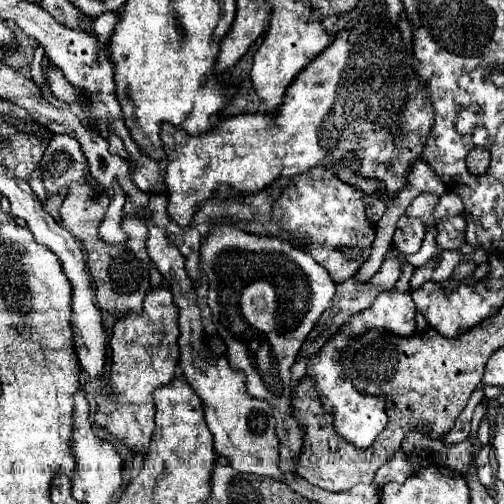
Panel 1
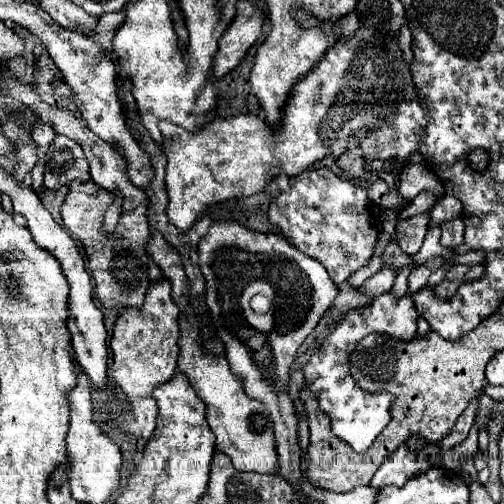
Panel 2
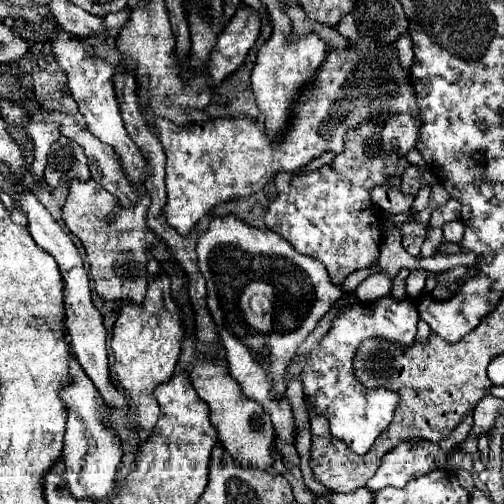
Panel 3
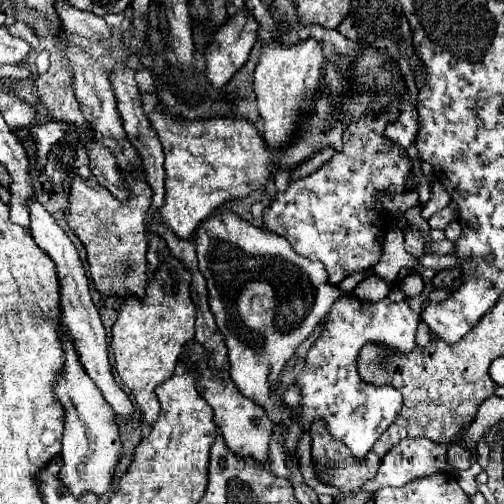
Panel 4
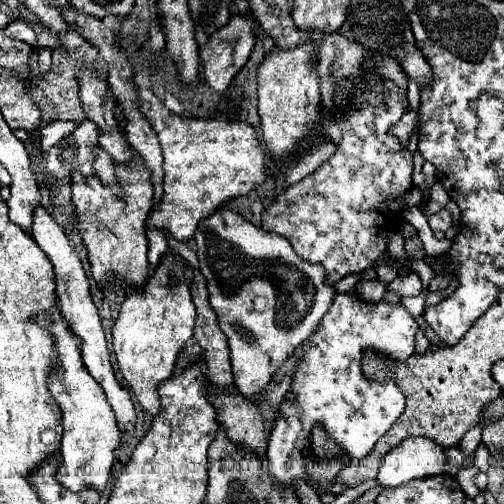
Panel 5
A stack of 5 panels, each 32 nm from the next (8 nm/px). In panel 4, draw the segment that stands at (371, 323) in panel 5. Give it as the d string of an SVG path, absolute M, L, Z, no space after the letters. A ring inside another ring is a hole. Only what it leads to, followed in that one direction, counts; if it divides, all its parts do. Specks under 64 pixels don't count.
M342 294L336 304L332 306L332 310L326 314L324 318L324 326L320 336L314 340L314 344L308 350L308 358L300 370L300 374L296 376L296 386L300 388L300 406L298 408L288 408L288 414L292 416L292 424L288 424L288 436L284 436L284 428L274 428L272 440L270 440L270 470L274 476L280 478L290 478L294 472L300 472L300 462L296 464L288 464L288 448L292 448L292 452L296 452L300 438L304 436L304 432L310 430L314 420L324 420L326 422L326 430L340 442L344 442L350 452L356 458L362 458L370 452L370 448L374 446L374 442L382 436L382 432L388 430L390 424L394 424L396 416L402 410L402 394L394 388L394 386L376 386L376 384L368 384L360 378L358 374L358 356L360 356L360 348L364 344L380 344L392 352L398 354L410 354L412 348L416 348L414 342L414 334L418 328L418 314L414 314L406 302L390 302L390 300L380 300L380 302L362 302L360 298L356 298L354 294Z

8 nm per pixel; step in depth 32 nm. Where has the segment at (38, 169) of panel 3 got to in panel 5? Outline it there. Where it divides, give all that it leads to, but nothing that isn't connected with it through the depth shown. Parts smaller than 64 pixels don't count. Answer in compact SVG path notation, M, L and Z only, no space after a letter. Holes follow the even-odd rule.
M56 120L56 122L48 124L48 126L42 126L42 128L40 128L40 136L42 136L40 146L42 146L42 150L52 148L52 146L58 144L62 138L66 138L70 132L74 132L76 128L78 128L78 122L74 122L74 120L66 120L66 122Z

